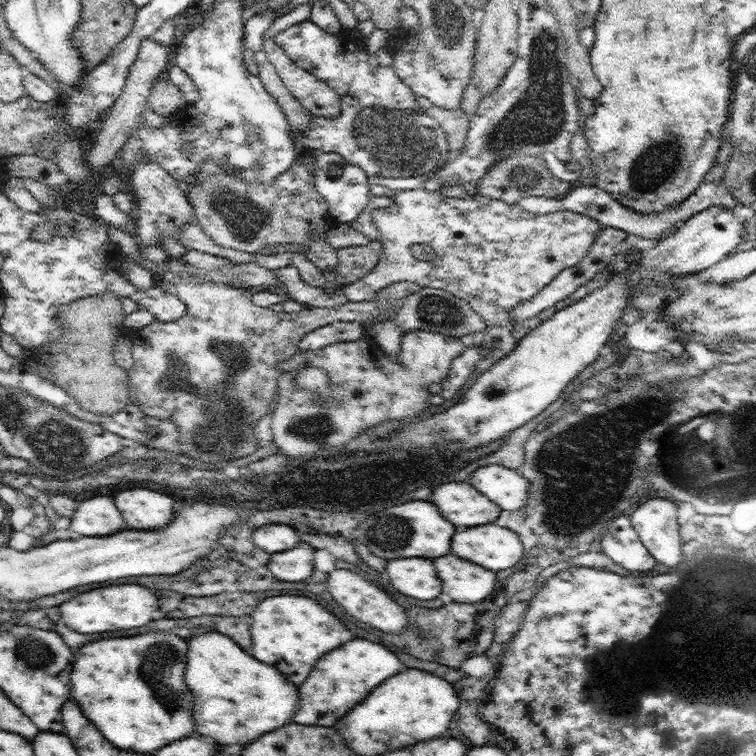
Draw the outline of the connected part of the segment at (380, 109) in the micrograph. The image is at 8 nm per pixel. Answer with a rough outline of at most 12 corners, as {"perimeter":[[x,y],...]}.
{"perimeter":[[306,20],[274,37],[332,87],[298,146],[335,152],[390,190],[418,189],[450,155],[393,66],[357,29]]}

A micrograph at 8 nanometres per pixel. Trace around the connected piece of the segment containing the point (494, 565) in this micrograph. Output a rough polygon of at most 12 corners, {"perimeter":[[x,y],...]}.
{"perimeter":[[456,528],[452,552],[497,574],[524,556],[516,532]]}

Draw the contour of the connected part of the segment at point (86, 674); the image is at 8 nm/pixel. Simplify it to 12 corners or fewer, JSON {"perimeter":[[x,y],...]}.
{"perimeter":[[148,632],[82,646],[72,698],[114,746],[196,733],[188,644]]}

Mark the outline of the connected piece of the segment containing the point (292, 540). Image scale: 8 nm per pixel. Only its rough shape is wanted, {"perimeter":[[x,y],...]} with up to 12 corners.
{"perimeter":[[286,524],[253,532],[255,545],[270,553],[296,547],[302,538]]}

